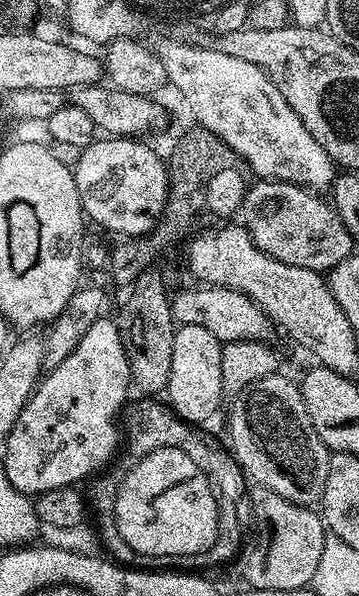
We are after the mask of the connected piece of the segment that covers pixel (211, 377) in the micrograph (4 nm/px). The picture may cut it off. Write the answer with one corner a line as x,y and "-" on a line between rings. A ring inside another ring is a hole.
180,324
174,333
171,354
170,379
167,386
167,402
179,418
190,425
205,423
223,402
222,343
215,333
203,329
203,325

